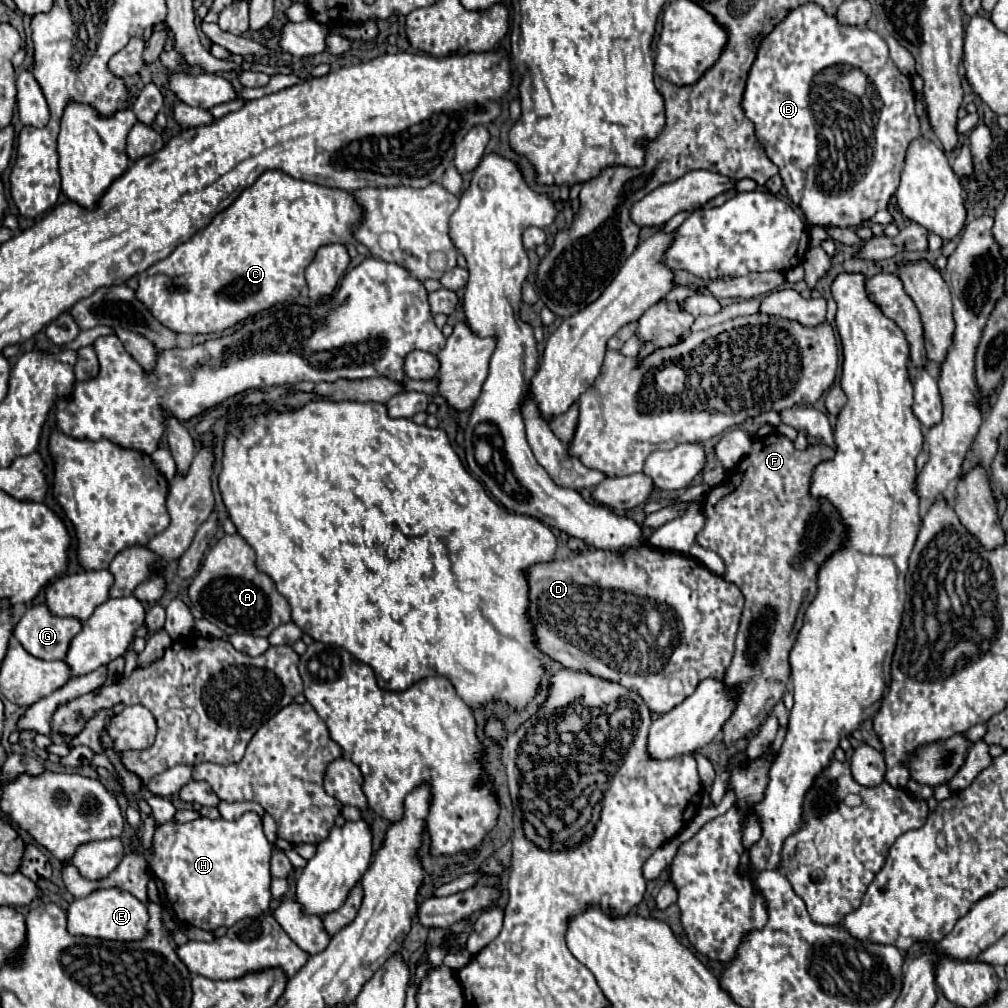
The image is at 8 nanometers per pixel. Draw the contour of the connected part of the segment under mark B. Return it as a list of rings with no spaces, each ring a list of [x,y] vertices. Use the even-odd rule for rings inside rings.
[[[808,3],[808,5],[802,5],[794,11],[788,13],[788,17],[778,23],[770,35],[766,35],[758,47],[758,53],[756,53],[756,61],[748,73],[748,81],[746,81],[746,91],[744,91],[744,97],[742,97],[742,109],[746,113],[746,117],[754,123],[754,131],[756,131],[756,139],[760,143],[760,147],[766,151],[768,159],[780,169],[780,177],[784,181],[784,187],[788,191],[788,195],[792,197],[792,201],[802,209],[806,221],[810,225],[820,225],[820,227],[828,227],[828,225],[834,225],[834,227],[858,227],[862,225],[864,221],[868,221],[876,211],[880,209],[886,209],[888,207],[888,199],[896,193],[896,187],[900,183],[900,173],[902,173],[902,167],[904,167],[904,161],[906,161],[906,149],[910,145],[910,141],[914,141],[916,137],[920,137],[920,121],[916,117],[916,111],[914,111],[914,89],[912,89],[912,81],[910,77],[902,75],[898,71],[898,67],[894,65],[894,61],[890,59],[888,55],[888,47],[886,47],[886,41],[872,29],[860,29],[860,27],[848,27],[848,25],[840,25],[836,21],[836,17],[830,17],[822,11],[822,7],[814,5],[814,3]],[[852,69],[860,69],[866,77],[868,77],[868,99],[860,99],[844,89],[838,89],[836,81],[838,77],[850,73]]]

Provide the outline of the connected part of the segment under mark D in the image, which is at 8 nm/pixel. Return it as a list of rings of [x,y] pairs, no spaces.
[[[640,547],[640,549],[628,549],[622,555],[602,551],[602,549],[588,549],[586,553],[578,553],[570,559],[554,559],[550,563],[538,563],[528,569],[528,581],[530,581],[530,607],[528,607],[528,617],[532,619],[534,625],[534,635],[540,645],[540,649],[554,661],[562,663],[568,669],[574,671],[586,671],[590,675],[598,675],[600,679],[606,681],[616,681],[622,687],[638,693],[644,703],[650,707],[652,713],[664,715],[676,705],[680,705],[688,695],[692,695],[702,679],[718,679],[722,681],[726,667],[732,661],[734,655],[734,637],[738,631],[742,607],[744,607],[744,597],[734,587],[734,583],[728,583],[724,577],[710,573],[702,563],[698,563],[692,557],[684,557],[680,553],[672,551],[660,551],[652,547]]]

